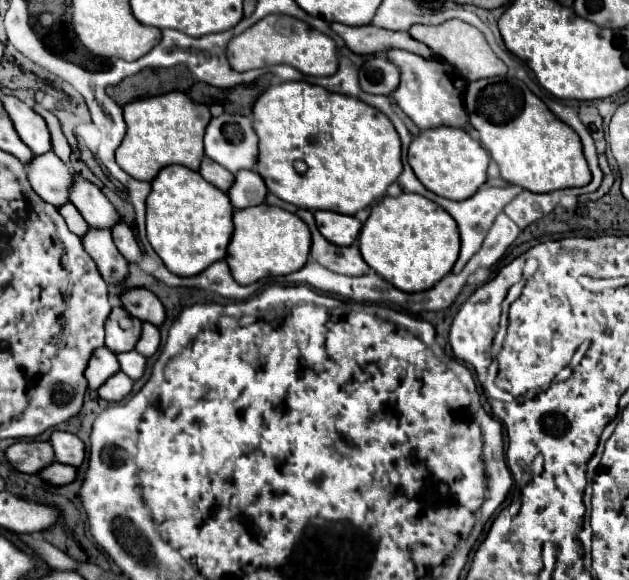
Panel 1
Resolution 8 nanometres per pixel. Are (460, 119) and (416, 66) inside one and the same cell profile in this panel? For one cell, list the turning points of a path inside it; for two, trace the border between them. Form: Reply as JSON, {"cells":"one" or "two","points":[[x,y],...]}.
{"cells":"one","points":[[438,94]]}

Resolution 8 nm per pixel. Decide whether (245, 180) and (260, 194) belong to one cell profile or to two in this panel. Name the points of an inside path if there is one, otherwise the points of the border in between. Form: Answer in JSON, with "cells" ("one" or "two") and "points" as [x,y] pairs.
{"cells":"one","points":[[252,187]]}

